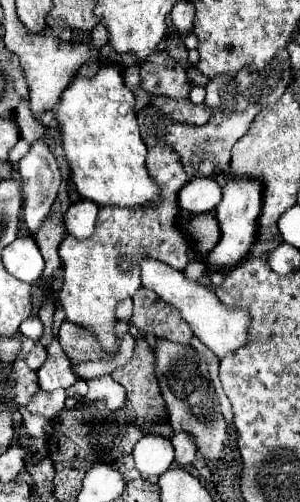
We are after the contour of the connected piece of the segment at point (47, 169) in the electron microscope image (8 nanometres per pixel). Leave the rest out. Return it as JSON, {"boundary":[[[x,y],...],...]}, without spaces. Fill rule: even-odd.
{"boundary":[[[41,135],[37,141],[31,143],[29,153],[19,161],[19,175],[21,175],[21,193],[23,193],[23,219],[31,231],[31,235],[37,233],[37,229],[43,225],[43,221],[49,217],[51,207],[57,197],[57,189],[61,183],[61,173],[57,167],[57,161],[47,144],[47,135]]]}

